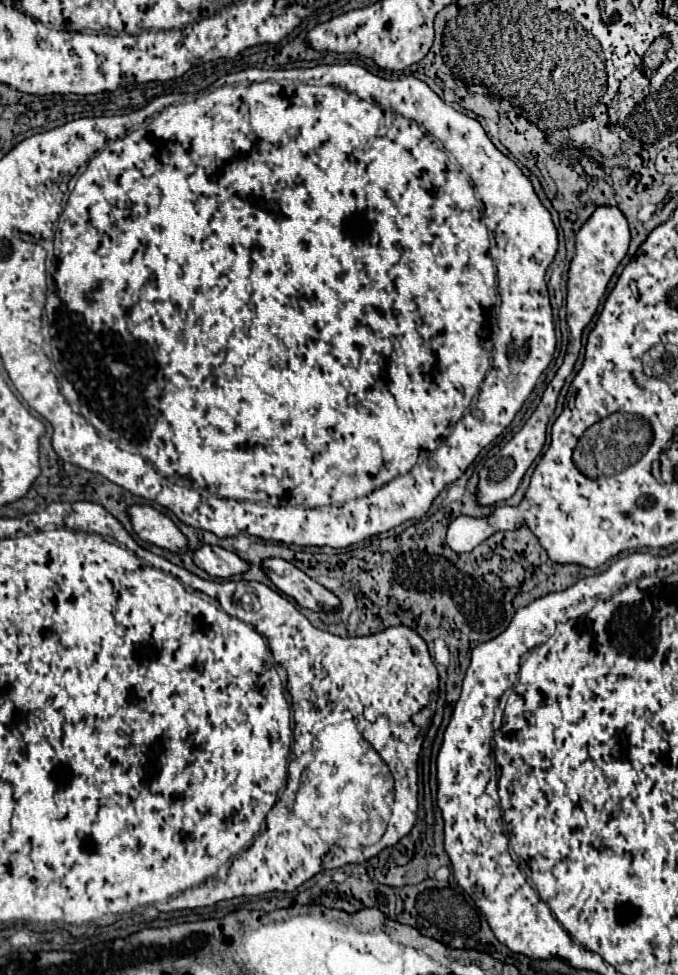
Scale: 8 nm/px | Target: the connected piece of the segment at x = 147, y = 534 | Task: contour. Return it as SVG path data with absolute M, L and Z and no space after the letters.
M132 505L128 509L134 533L146 543L158 545L168 551L182 551L186 549L186 537L180 533L180 529L172 523L170 517L156 511L150 505Z

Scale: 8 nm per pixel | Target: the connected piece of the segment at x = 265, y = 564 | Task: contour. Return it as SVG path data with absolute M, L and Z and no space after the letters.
M270 557L262 561L262 571L268 575L268 579L288 597L292 597L300 607L312 609L312 611L332 611L340 605L338 597L330 593L326 587L310 579L304 571L294 567L292 563Z

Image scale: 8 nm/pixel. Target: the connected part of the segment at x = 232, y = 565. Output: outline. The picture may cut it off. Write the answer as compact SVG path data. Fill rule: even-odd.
M202 545L200 549L194 551L194 563L204 569L212 577L232 577L240 575L248 569L246 561L242 561L236 553L226 551L216 545Z

